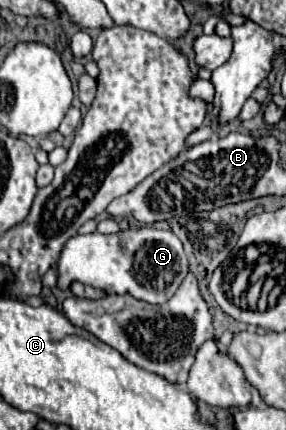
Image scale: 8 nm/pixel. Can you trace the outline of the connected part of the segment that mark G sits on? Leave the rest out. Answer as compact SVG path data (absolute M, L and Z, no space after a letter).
M139 227L121 231L117 235L89 233L71 237L61 251L57 271L57 287L61 289L69 289L73 281L81 281L83 285L91 285L105 293L129 293L135 299L163 305L181 287L185 273L189 273L189 263L175 233L155 227Z

